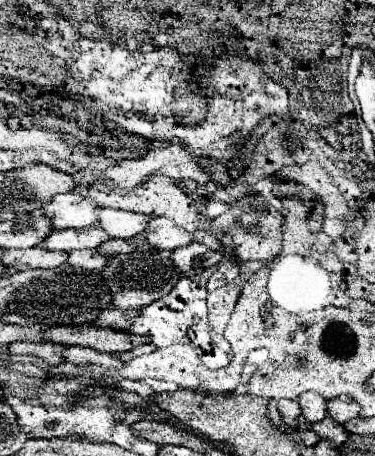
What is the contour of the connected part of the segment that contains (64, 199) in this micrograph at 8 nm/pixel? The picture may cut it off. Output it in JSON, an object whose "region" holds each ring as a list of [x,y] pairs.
{"region":[[[75,192],[57,194],[55,200],[43,208],[45,216],[49,216],[53,222],[53,230],[97,226],[97,204],[89,196]]]}

